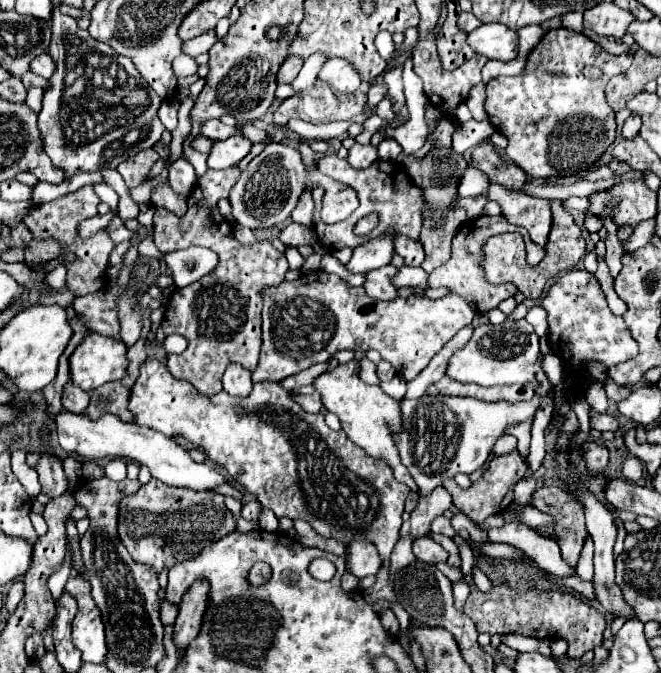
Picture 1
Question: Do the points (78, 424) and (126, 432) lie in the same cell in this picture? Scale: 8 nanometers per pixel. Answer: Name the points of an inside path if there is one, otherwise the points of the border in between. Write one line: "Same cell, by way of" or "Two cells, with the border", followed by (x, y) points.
Same cell, by way of (90, 436)

